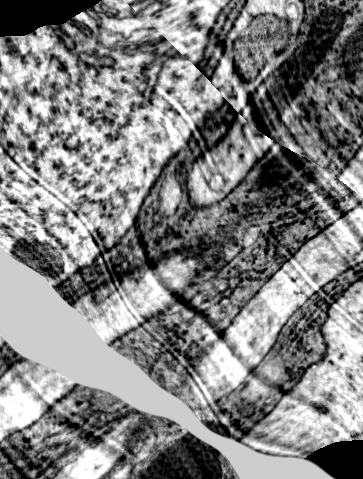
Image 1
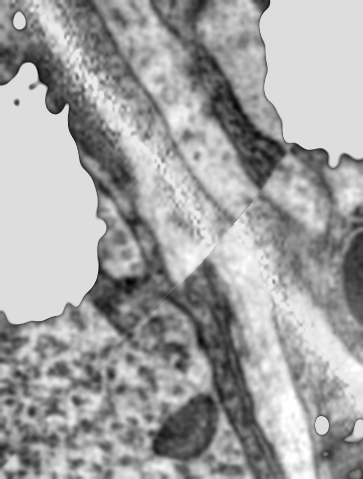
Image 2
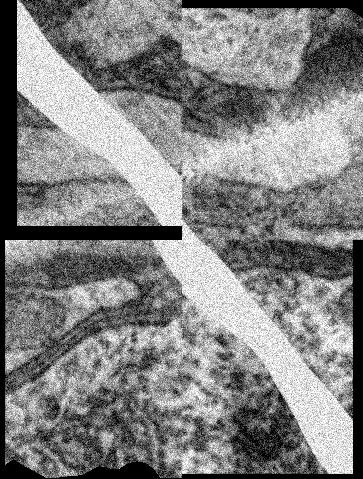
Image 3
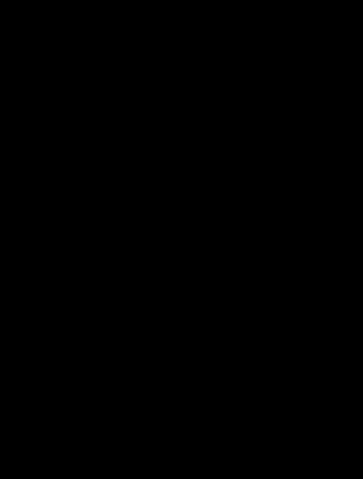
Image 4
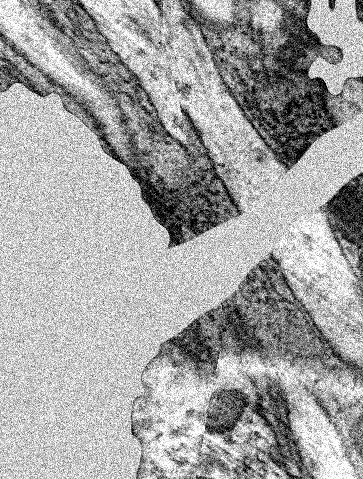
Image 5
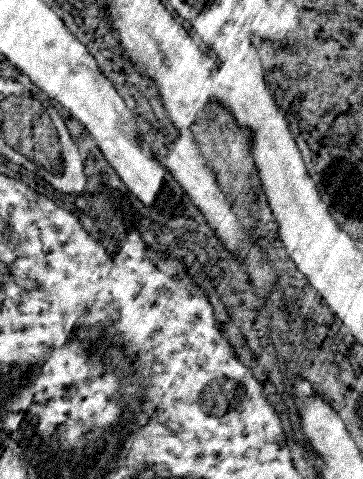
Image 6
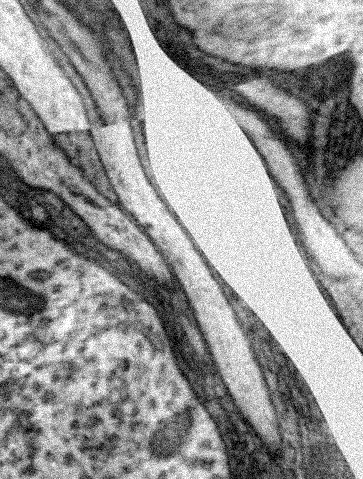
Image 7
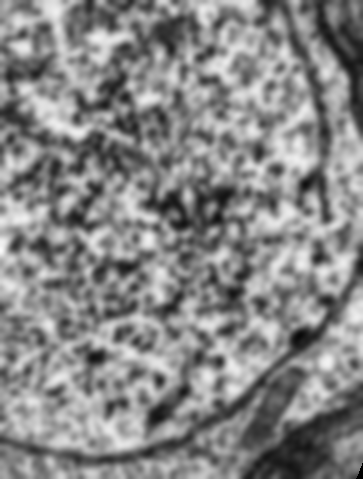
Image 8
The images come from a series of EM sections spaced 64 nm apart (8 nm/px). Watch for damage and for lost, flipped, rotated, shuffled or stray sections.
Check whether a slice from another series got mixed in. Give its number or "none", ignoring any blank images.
8

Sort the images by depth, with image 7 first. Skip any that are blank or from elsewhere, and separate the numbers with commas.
7, 2, 1, 3, 5, 6

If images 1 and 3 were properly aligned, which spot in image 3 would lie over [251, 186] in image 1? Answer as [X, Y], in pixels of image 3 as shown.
[99, 269]

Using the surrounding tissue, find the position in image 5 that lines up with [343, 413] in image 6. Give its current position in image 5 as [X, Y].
[345, 438]

